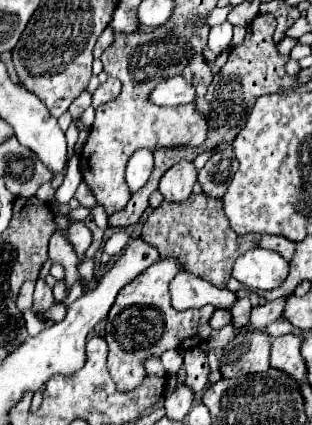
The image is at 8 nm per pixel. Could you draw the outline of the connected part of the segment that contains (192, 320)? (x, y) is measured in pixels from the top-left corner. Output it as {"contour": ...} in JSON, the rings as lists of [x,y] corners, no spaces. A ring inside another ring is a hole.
{"contour":[[[164,257],[148,267],[146,273],[140,273],[136,281],[130,281],[116,297],[108,319],[106,319],[106,343],[110,347],[108,353],[108,371],[114,379],[116,387],[122,393],[130,393],[130,389],[140,387],[146,377],[144,363],[150,357],[160,357],[168,349],[190,349],[204,343],[210,333],[210,317],[216,311],[214,305],[206,305],[200,309],[186,309],[176,311],[170,305],[170,281],[176,273],[184,269],[180,261],[174,257]]]}

